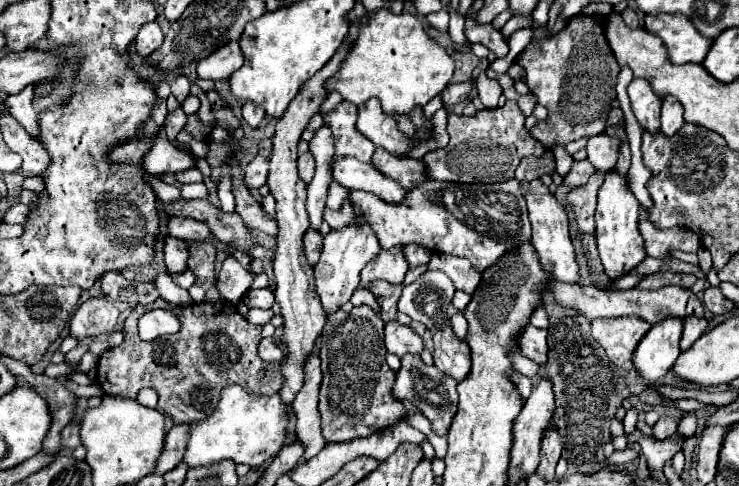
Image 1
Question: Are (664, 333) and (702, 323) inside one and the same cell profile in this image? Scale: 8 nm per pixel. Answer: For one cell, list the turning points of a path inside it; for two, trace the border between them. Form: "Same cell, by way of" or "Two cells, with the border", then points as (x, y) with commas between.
Two cells, with the border (681, 351), (679, 342), (683, 331), (683, 320)

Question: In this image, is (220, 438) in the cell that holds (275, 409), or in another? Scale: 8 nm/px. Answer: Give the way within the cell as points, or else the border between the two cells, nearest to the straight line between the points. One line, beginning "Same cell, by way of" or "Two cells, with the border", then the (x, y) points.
Same cell, by way of (228, 432)

